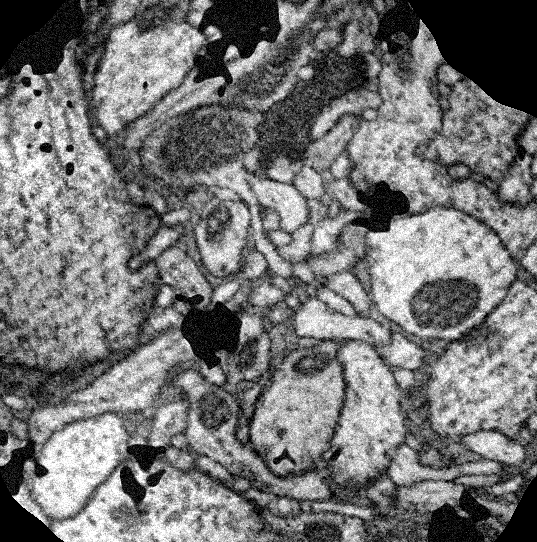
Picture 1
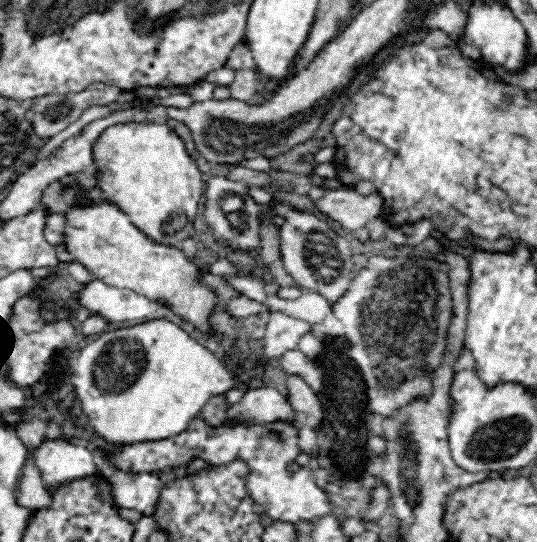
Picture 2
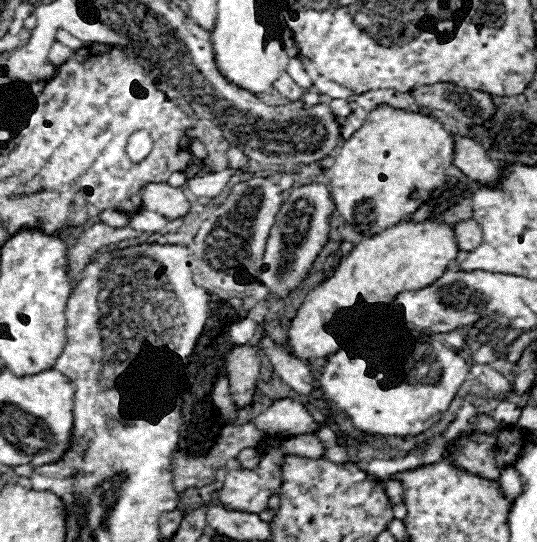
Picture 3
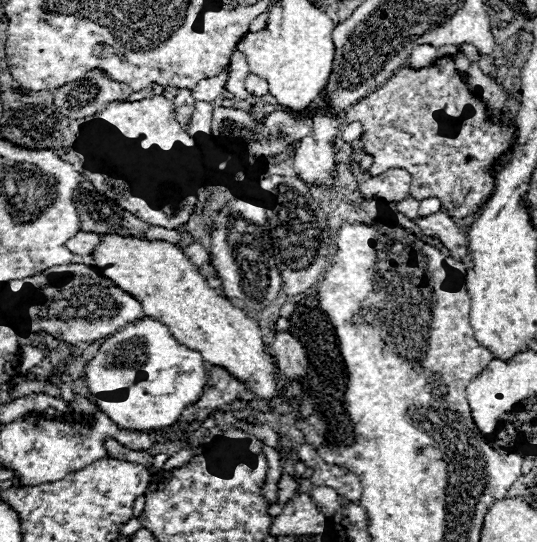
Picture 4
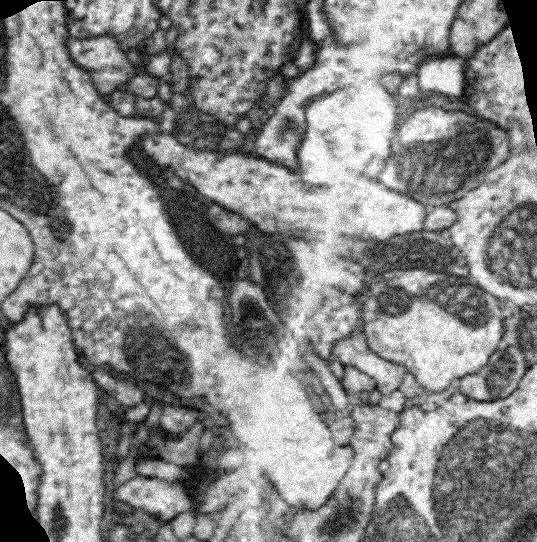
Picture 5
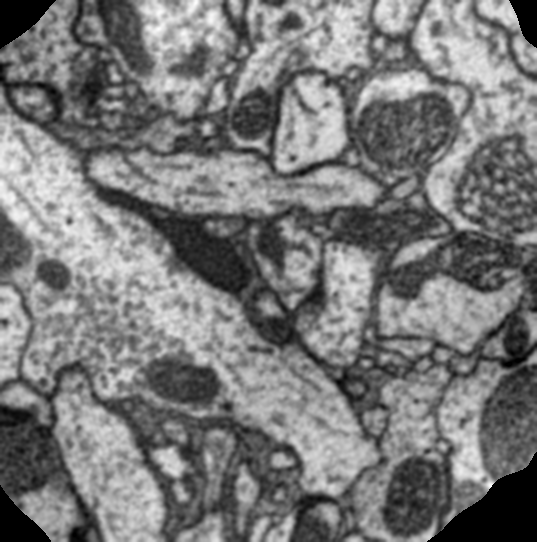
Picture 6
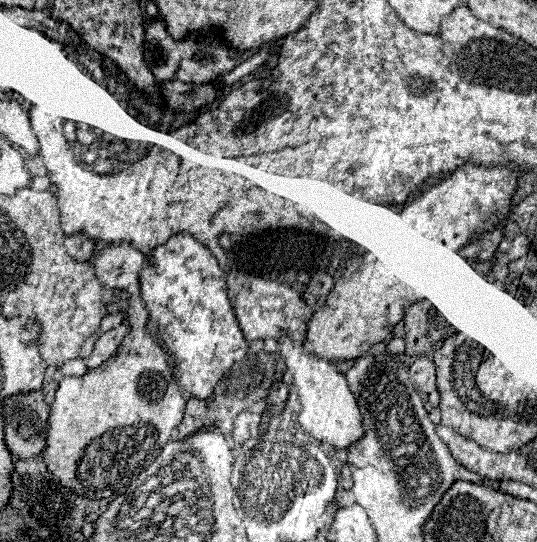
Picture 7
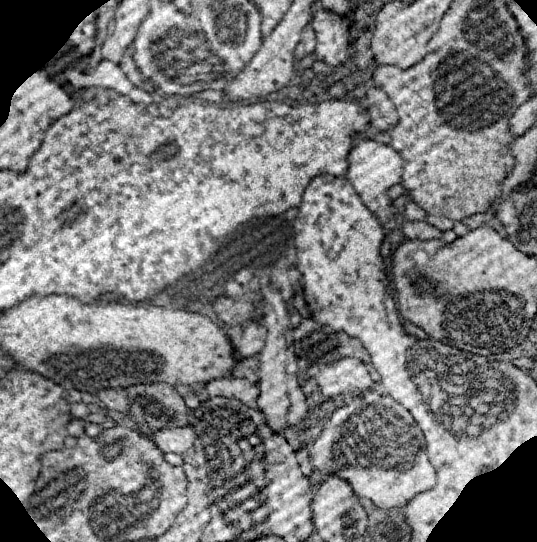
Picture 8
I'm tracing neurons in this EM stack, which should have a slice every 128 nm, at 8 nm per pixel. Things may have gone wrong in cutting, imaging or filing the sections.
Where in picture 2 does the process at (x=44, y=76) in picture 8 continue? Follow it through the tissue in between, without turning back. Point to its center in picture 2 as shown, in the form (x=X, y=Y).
(x=492, y=430)

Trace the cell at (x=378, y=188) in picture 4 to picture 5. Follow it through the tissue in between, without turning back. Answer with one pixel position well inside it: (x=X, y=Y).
(x=174, y=422)

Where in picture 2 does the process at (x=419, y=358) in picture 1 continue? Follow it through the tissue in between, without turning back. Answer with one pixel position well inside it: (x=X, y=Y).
(x=94, y=324)

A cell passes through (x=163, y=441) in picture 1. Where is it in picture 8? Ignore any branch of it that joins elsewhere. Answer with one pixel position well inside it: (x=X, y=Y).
(x=381, y=113)

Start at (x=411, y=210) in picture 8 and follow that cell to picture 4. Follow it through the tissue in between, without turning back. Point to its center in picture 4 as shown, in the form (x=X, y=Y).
(x=237, y=131)

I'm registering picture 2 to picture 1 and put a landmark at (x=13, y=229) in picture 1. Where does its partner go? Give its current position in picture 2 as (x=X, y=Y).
(x=483, y=126)

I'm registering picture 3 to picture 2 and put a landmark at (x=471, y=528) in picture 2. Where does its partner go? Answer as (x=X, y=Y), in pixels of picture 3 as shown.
(x=65, y=528)

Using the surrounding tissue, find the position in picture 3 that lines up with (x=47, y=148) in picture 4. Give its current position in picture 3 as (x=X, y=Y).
(x=489, y=148)

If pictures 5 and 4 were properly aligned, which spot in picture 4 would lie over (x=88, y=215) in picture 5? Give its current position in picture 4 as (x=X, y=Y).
(x=412, y=396)

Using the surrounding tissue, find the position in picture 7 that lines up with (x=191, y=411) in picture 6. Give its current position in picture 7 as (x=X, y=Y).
(x=218, y=116)

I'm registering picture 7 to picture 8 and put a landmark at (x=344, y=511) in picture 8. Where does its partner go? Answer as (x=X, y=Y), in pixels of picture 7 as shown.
(x=337, y=526)

